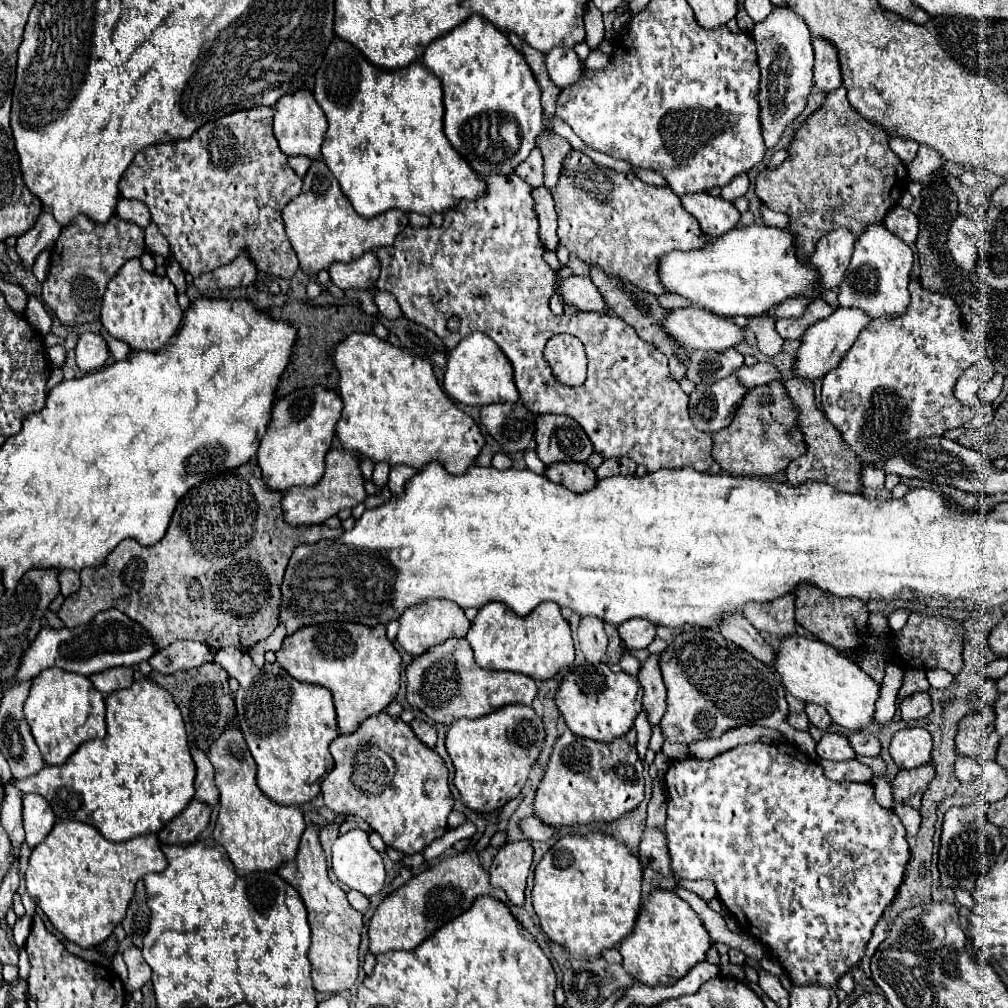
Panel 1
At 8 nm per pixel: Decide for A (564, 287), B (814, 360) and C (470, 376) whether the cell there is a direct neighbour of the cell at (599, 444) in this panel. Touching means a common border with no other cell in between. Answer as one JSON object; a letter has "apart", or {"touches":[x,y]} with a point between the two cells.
{"A":{"touches":[593,310]},"B":"apart","C":{"touches":[501,351]}}

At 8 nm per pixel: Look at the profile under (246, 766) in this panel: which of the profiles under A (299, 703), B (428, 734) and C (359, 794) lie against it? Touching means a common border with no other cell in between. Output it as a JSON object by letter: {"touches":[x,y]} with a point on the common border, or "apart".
{"A":{"touches":[255,772]},"B":"apart","C":"apart"}

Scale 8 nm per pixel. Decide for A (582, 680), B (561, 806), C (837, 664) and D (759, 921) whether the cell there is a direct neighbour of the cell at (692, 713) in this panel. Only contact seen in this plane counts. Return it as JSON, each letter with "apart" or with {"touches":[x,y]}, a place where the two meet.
{"A":"apart","B":"apart","C":{"touches":[780,680]},"D":{"touches":[802,751]}}

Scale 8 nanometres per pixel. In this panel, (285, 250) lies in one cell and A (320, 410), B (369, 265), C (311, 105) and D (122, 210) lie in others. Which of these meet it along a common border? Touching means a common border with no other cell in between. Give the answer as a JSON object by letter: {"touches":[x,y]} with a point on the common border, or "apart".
{"A":"apart","B":"apart","C":{"touches":[275,136]},"D":{"touches":[139,201]}}

